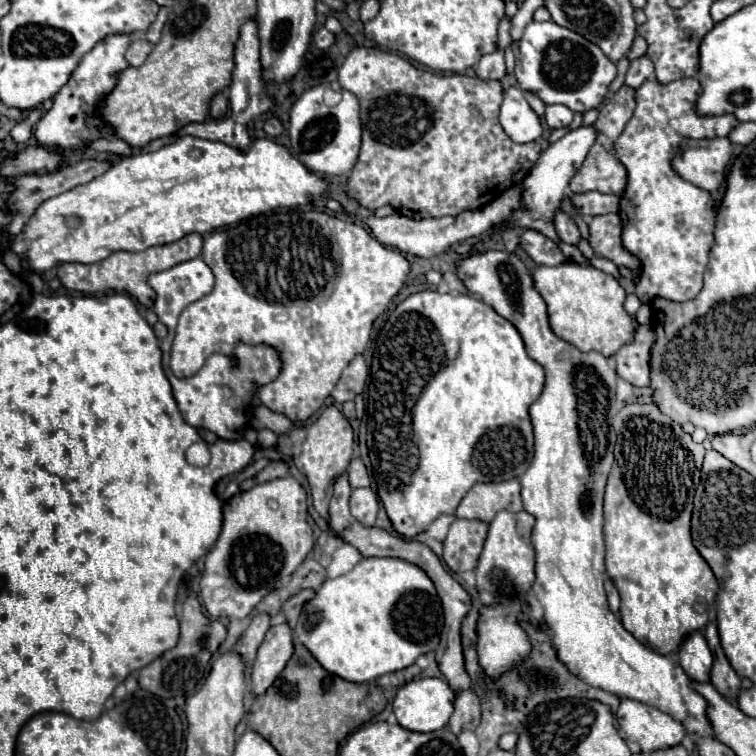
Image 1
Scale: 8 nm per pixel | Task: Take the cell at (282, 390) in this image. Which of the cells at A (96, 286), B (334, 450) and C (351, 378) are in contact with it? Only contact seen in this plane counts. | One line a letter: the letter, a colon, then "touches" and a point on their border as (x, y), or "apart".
A: touches (202, 244)
B: touches (288, 418)
C: touches (341, 374)

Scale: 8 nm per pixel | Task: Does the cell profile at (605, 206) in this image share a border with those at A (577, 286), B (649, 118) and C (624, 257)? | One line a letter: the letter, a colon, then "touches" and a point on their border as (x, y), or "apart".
A: apart
B: touches (619, 203)
C: touches (603, 214)

